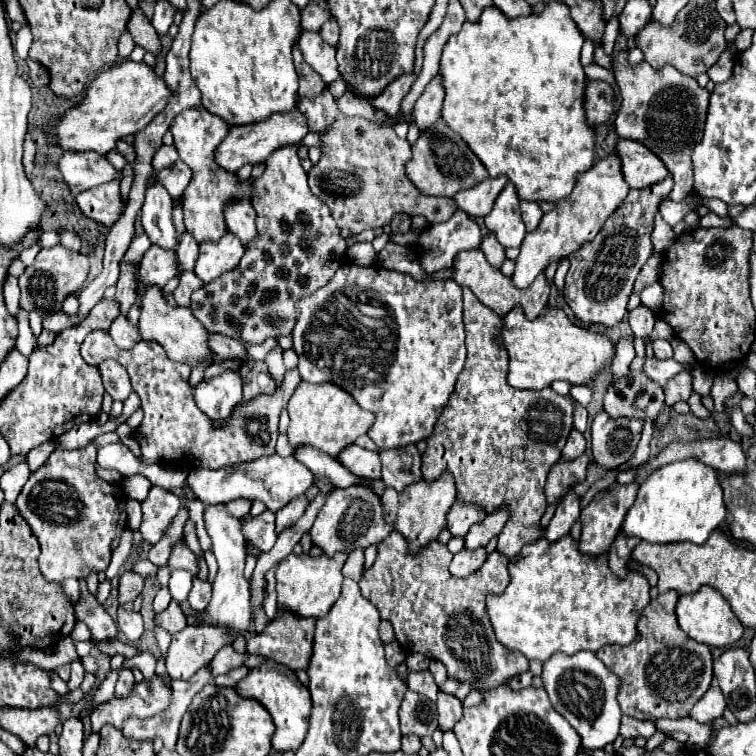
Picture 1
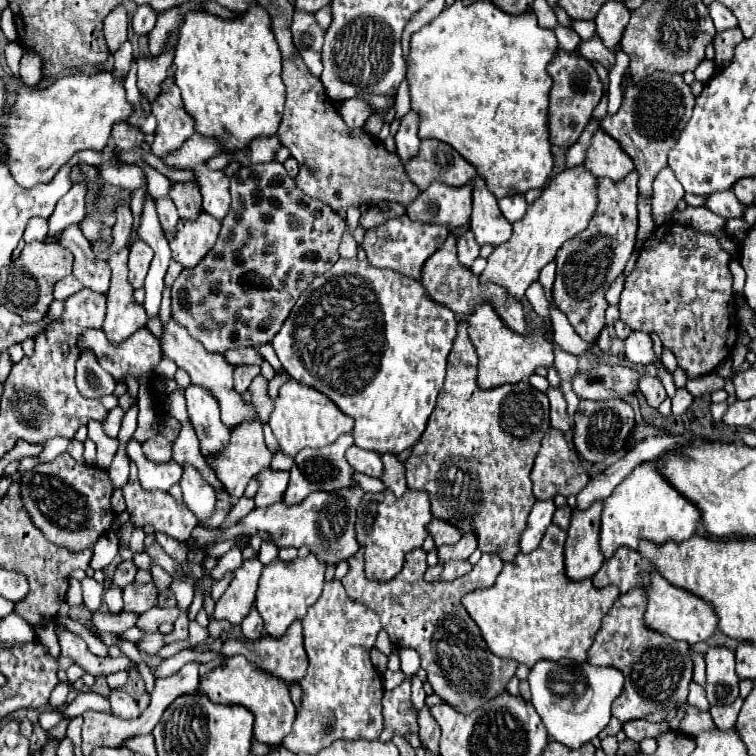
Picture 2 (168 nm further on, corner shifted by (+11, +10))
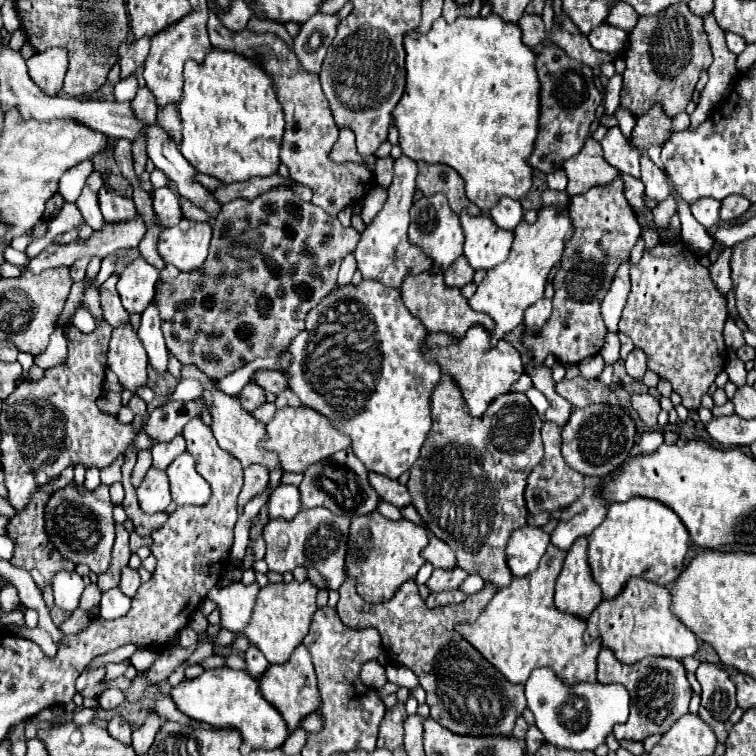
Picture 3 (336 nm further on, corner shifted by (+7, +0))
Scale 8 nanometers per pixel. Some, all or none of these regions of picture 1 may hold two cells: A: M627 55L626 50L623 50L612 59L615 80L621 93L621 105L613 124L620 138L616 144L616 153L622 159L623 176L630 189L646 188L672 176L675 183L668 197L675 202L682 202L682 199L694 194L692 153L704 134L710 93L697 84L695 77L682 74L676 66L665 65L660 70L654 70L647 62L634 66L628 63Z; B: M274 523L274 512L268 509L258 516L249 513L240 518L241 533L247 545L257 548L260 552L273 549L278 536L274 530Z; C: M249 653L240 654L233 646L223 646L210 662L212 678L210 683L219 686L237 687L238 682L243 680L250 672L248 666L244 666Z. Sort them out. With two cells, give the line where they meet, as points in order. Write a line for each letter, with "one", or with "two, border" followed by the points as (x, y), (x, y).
A: two, border (620, 139), (628, 138), (641, 141), (665, 163), (670, 175)
B: one
C: two, border (243, 666), (234, 667), (225, 673), (218, 674), (213, 679), (214, 682)

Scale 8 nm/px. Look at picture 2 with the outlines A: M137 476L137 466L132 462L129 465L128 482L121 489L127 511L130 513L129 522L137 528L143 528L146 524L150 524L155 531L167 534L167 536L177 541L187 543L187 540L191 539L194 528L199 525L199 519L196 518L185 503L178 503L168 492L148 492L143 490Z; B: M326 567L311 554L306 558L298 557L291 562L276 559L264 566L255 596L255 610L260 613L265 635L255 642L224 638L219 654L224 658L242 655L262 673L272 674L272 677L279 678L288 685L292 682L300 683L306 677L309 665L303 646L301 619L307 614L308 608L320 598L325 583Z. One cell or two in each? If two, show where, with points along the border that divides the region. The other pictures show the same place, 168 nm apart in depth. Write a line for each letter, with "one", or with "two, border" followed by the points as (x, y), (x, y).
A: one
B: two, border (300, 621), (296, 619), (278, 638), (265, 635)

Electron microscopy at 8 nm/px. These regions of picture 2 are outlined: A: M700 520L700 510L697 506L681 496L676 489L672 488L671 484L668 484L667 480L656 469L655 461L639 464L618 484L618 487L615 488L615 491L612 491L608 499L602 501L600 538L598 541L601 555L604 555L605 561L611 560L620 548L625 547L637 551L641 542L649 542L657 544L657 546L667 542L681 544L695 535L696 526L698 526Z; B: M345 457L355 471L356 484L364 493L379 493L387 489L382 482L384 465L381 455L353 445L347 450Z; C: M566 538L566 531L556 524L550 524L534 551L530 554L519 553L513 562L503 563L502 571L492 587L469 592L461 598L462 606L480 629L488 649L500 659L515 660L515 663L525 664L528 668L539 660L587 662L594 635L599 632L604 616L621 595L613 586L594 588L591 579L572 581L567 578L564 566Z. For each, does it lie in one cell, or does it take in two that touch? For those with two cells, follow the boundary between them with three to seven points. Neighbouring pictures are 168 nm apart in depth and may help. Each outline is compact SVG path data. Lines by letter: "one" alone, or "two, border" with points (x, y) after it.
A: one
B: two, border (355, 473), (358, 472), (381, 479)
C: one

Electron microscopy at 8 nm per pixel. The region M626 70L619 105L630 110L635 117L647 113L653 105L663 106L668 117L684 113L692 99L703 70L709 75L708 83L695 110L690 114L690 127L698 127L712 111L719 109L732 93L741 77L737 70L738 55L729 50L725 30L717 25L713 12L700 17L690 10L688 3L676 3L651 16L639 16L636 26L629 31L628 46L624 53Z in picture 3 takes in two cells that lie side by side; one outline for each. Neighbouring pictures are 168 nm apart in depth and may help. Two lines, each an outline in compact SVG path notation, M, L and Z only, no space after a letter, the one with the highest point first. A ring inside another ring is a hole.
M682 2L651 16L639 16L636 26L629 31L623 57L626 70L621 74L623 85L619 105L628 108L635 117L647 113L657 104L663 106L668 117L684 113L701 72L713 61L703 17L693 14L688 3Z
M712 11L703 17L703 22L710 41L713 61L707 69L708 83L700 93L698 105L690 114L689 129L698 127L712 111L719 109L741 77L741 73L737 70L738 55L729 50L725 30L721 30L717 25Z

